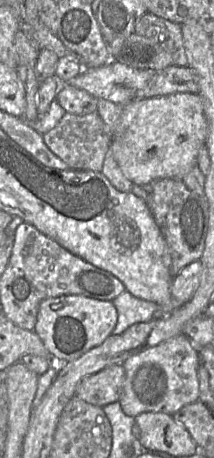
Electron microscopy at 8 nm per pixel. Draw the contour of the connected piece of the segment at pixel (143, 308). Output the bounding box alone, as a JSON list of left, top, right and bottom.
[112,290,158,335]

